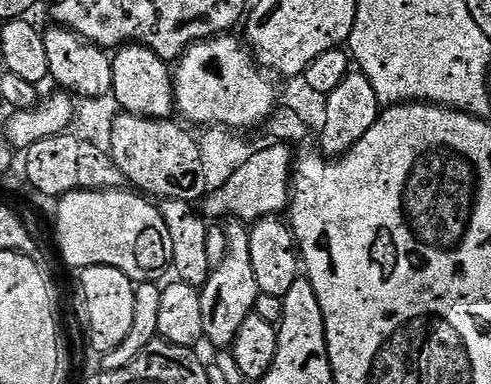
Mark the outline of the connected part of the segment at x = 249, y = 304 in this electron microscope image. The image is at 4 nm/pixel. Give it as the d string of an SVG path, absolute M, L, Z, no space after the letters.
M231 220L225 226L227 232L227 251L225 260L212 269L209 280L201 287L201 324L203 337L215 348L230 348L235 343L237 331L250 314L255 313L257 296L260 291L257 279L253 274L252 253L250 251L251 231L244 223Z

